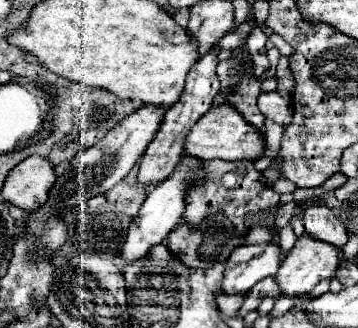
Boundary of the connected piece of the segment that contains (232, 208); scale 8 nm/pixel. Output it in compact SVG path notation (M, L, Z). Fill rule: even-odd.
M210 162L206 164L208 170L208 180L204 180L198 190L192 190L190 200L186 202L186 212L184 212L184 220L190 226L198 226L204 216L212 214L212 212L226 212L226 216L230 218L230 222L238 228L238 234L246 234L248 228L244 224L244 216L248 212L258 212L258 210L270 210L274 208L274 204L278 204L280 194L276 194L272 188L268 188L262 178L260 172L256 172L254 164L230 164L230 162Z

